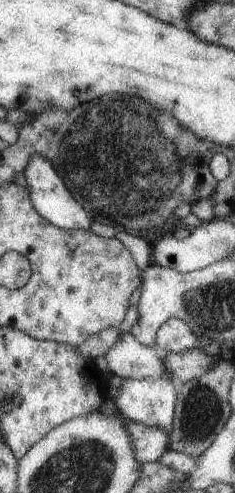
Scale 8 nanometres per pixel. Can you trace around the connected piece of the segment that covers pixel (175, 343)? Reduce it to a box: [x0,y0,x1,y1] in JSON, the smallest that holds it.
[156,318,197,352]

